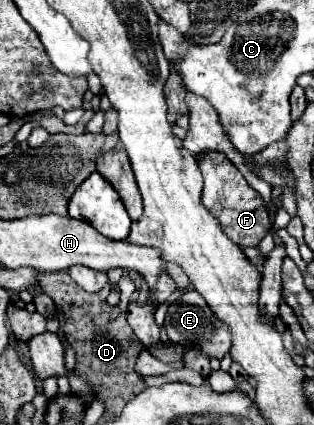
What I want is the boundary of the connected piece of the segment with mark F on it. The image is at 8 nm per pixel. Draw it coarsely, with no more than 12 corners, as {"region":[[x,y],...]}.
{"region":[[203,150],[203,206],[235,244],[271,230],[265,202],[223,152]]}

